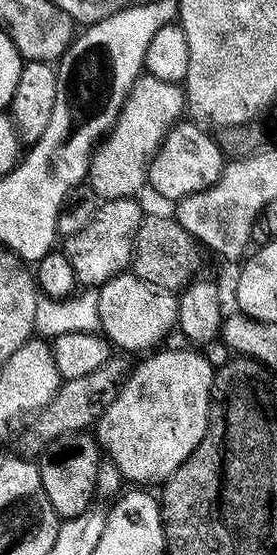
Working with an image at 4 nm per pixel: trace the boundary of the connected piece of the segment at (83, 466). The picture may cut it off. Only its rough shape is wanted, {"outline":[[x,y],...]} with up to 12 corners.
{"outline":[[86,430],[47,442],[37,464],[60,520],[90,510],[101,449]]}

